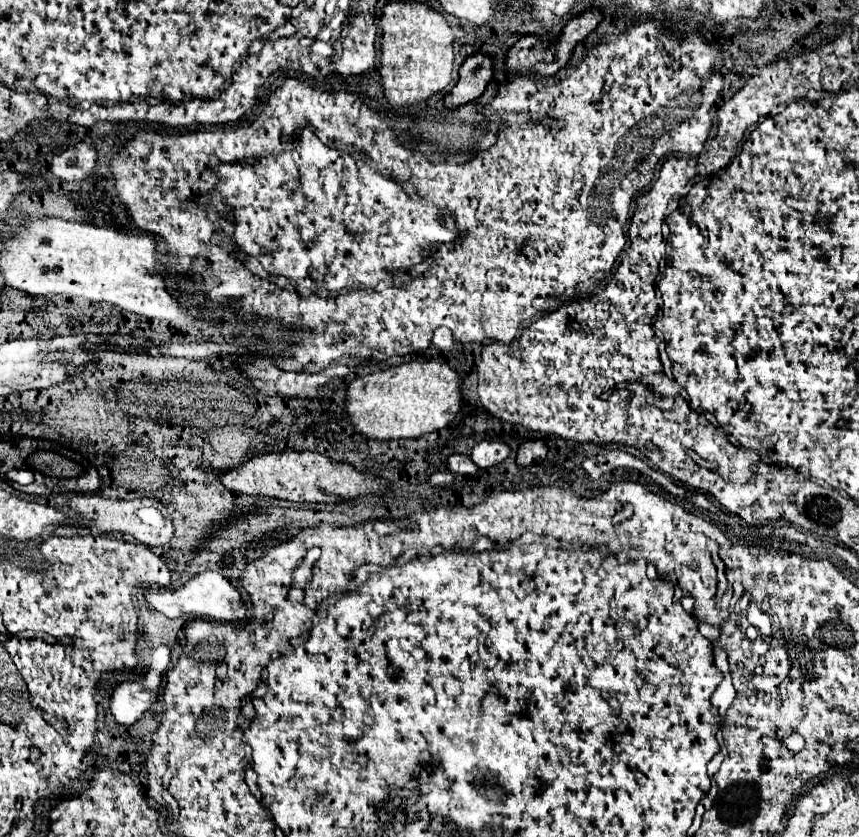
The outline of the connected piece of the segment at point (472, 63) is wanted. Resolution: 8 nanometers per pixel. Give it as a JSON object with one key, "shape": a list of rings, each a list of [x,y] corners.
{"shape":[[[477,53],[469,57],[459,69],[459,83],[443,97],[443,107],[457,109],[473,99],[477,99],[487,83],[491,81],[491,59]]]}

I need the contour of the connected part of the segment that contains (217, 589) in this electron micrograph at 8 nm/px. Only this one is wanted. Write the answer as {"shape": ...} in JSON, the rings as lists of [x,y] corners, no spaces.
{"shape":[[[203,571],[195,575],[189,583],[185,583],[179,589],[165,591],[165,593],[145,593],[145,599],[163,615],[169,619],[207,619],[207,621],[219,621],[219,623],[235,623],[247,619],[247,607],[243,603],[241,593],[231,585],[229,579],[225,579],[217,571]]]}

